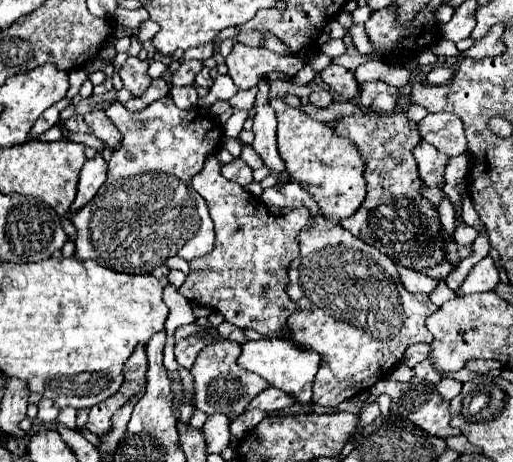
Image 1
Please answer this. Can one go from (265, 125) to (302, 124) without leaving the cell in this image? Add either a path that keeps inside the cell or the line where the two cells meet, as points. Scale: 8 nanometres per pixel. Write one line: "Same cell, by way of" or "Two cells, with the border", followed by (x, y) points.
Two cells, with the border (270, 101), (271, 107), (274, 109), (274, 112), (276, 113), (276, 138), (278, 152), (280, 153), (281, 159), (284, 161), (287, 173)

